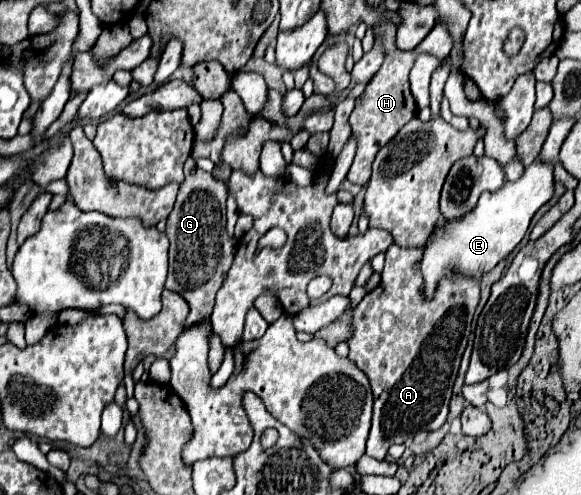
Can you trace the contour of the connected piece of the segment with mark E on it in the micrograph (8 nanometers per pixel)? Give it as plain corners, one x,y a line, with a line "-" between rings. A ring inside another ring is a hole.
534,160
516,182
506,182
496,192
484,192
478,206
456,222
442,224
430,236
424,258
420,262
426,296
432,296
438,280
448,272
460,272
466,276
482,276
490,272
500,260
504,260
524,238
532,216
554,196
554,164

